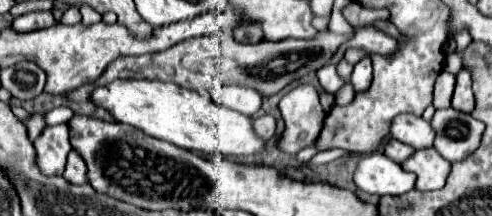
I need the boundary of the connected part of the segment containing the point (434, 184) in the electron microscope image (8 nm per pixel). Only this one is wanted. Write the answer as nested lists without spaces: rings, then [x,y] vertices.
[[[435,148],[417,150],[409,160],[405,160],[403,170],[417,174],[417,190],[439,190],[451,172],[451,162],[445,160]]]

